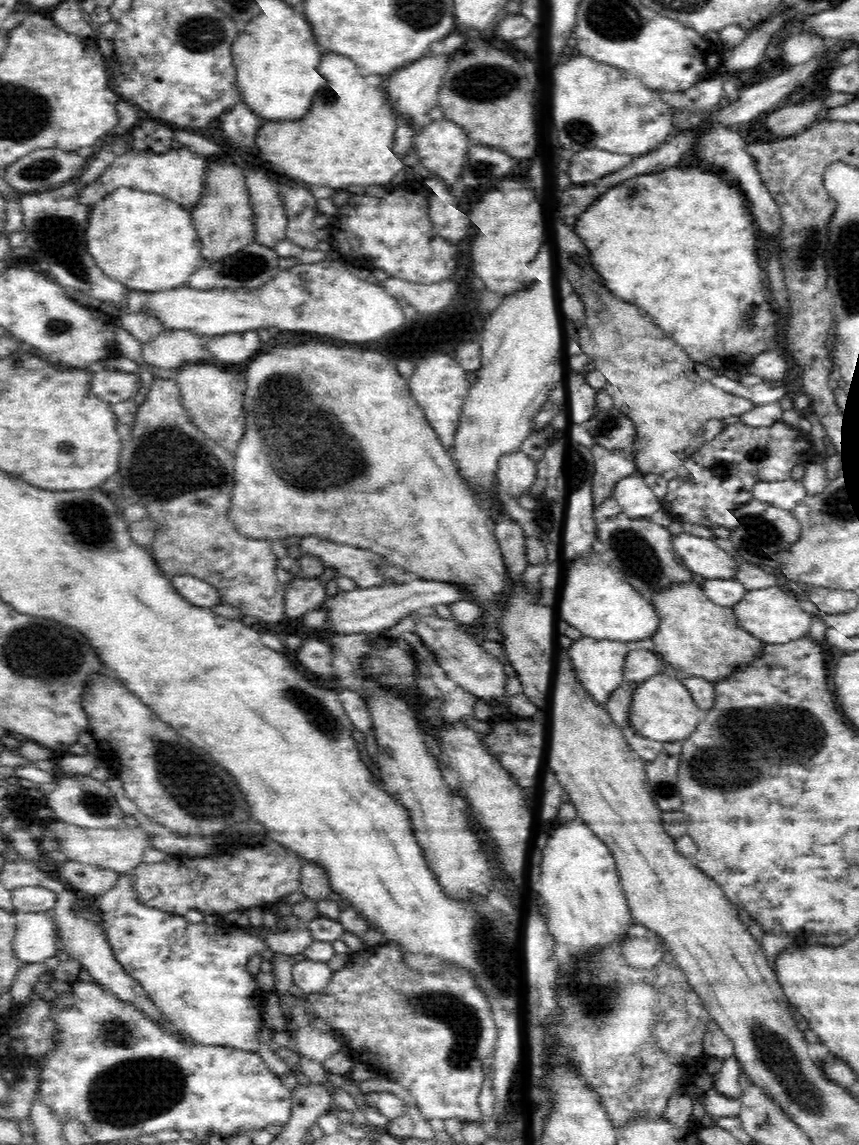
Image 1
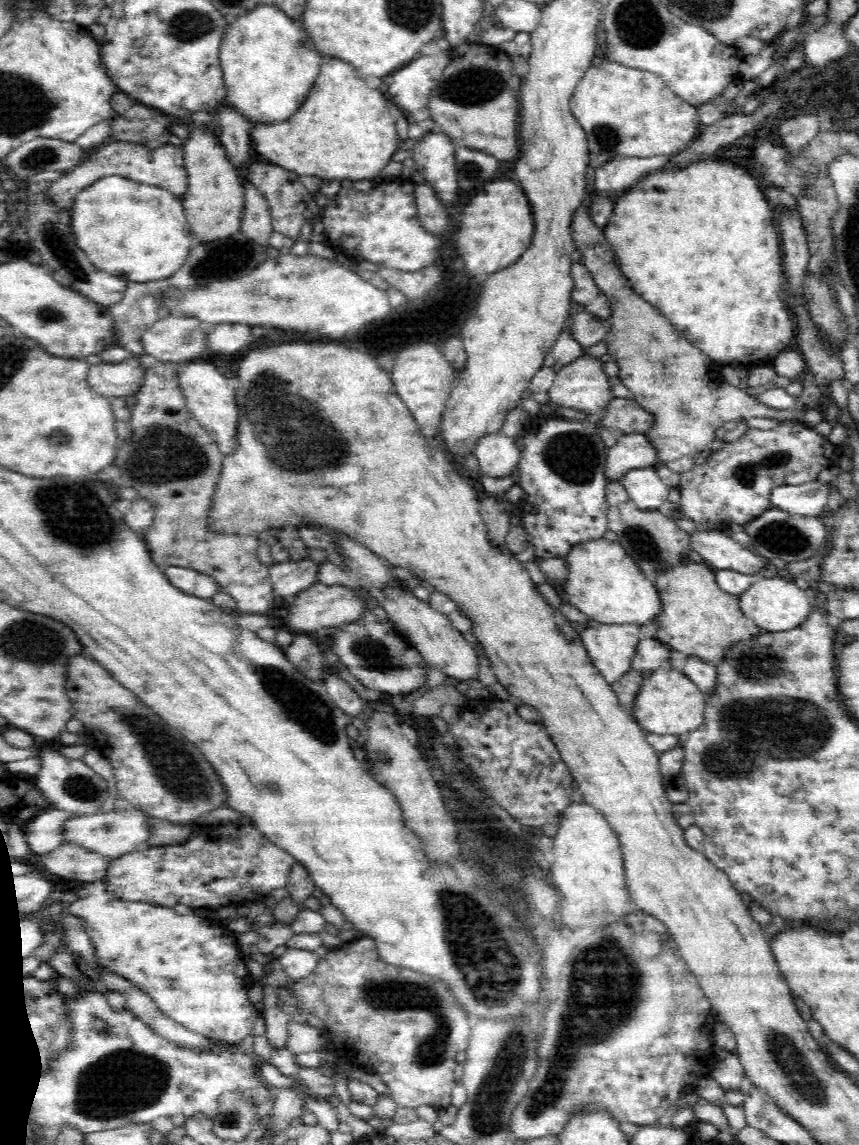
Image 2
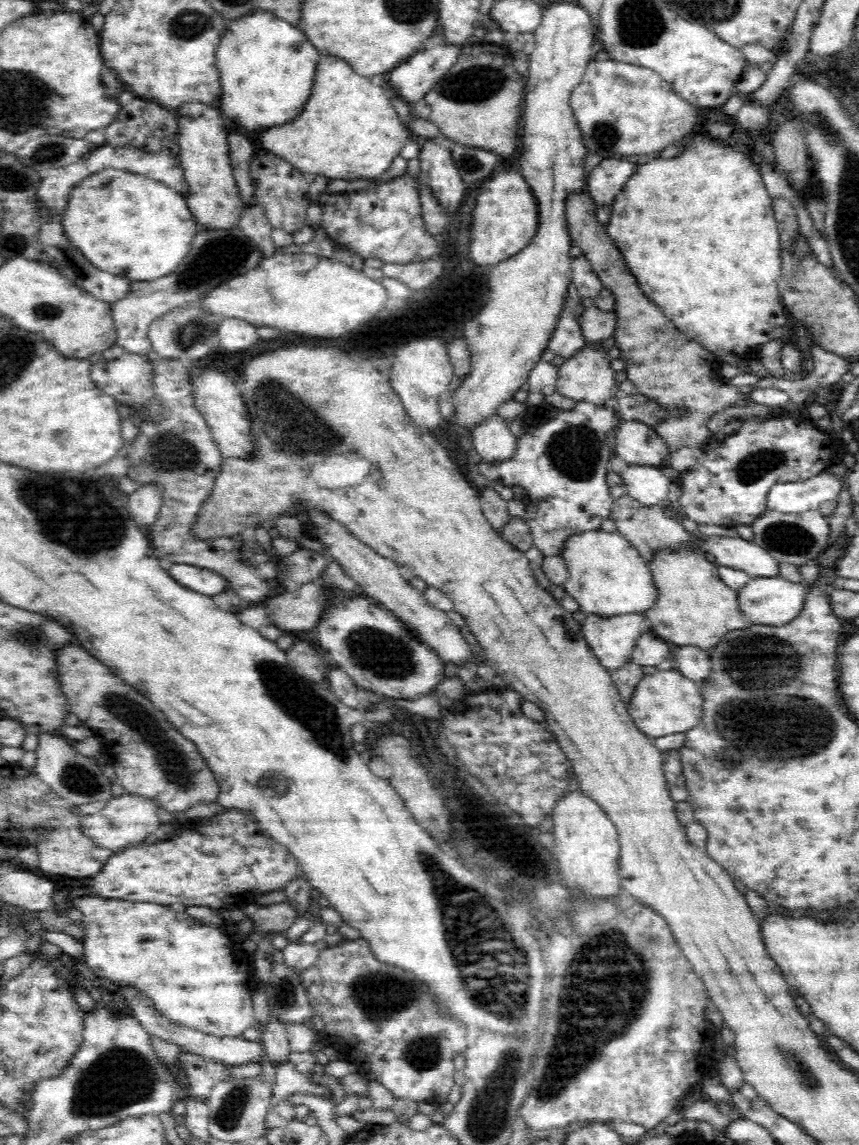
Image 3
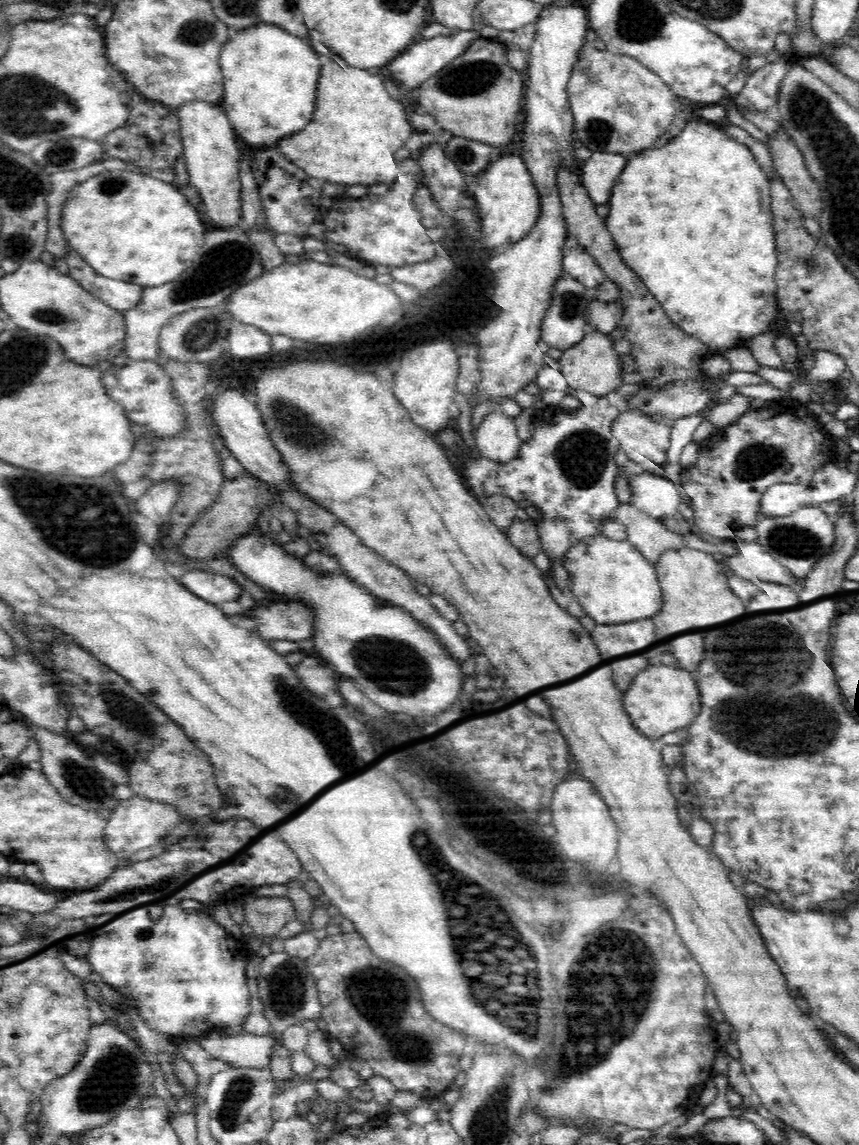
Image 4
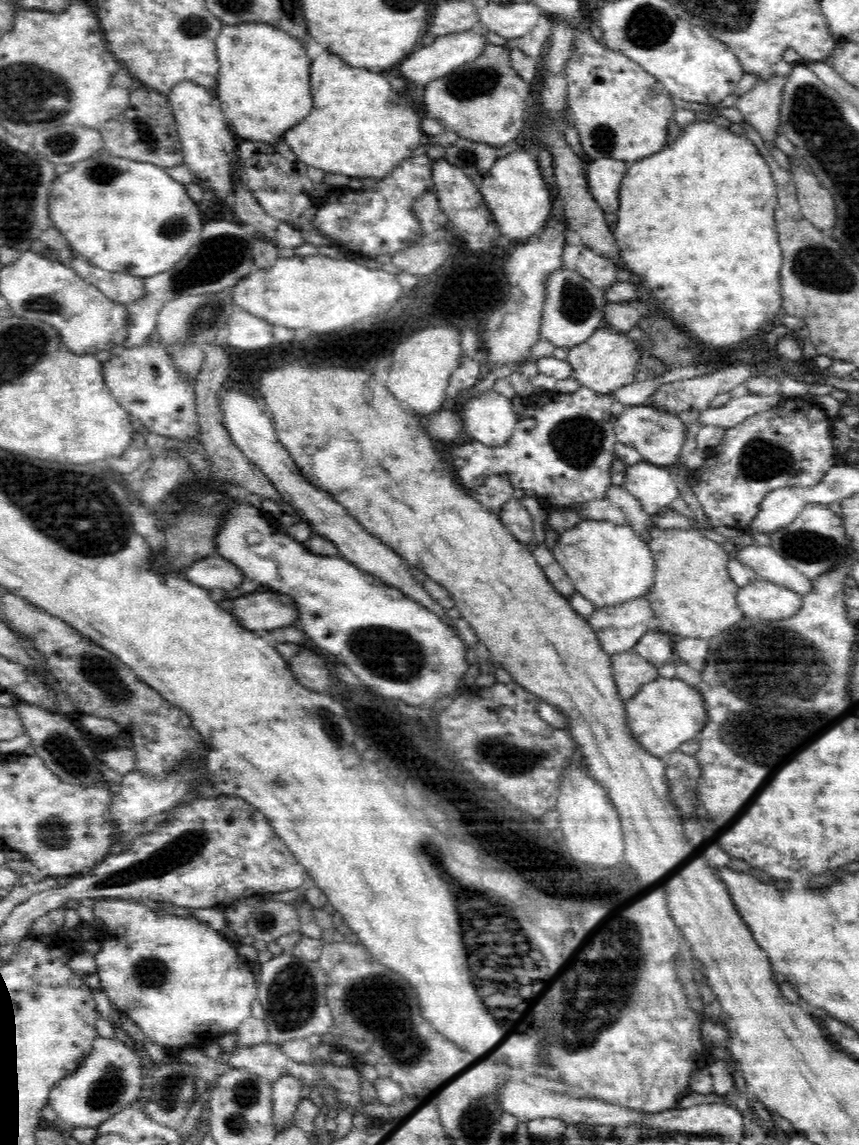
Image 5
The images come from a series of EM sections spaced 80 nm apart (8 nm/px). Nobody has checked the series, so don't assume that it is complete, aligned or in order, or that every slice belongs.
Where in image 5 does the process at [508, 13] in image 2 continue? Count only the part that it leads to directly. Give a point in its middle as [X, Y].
[516, 20]

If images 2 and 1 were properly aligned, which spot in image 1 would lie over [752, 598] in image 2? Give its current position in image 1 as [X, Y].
[745, 604]

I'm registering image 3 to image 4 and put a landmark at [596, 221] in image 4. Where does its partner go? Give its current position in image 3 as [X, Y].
[600, 225]

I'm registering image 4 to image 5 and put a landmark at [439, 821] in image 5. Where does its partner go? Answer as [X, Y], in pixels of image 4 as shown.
[433, 810]

